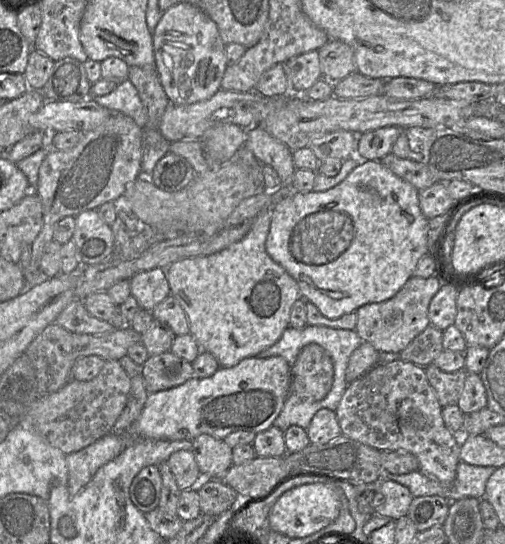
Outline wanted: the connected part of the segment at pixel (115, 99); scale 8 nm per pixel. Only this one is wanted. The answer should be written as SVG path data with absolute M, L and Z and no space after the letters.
M129 79L118 83L111 93L92 99L113 113L122 113L130 117L140 128L147 125L147 113L137 89Z

